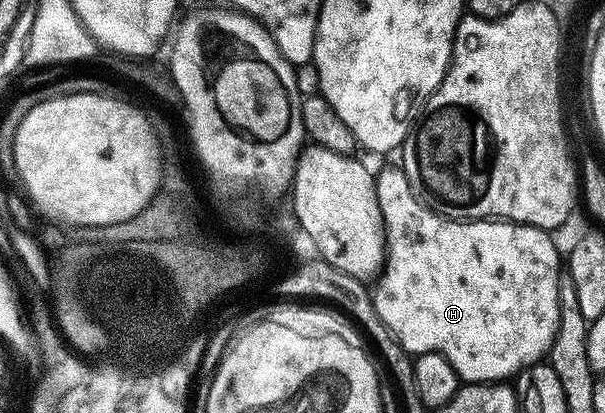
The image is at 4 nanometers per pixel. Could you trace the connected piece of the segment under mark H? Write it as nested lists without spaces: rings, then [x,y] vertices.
[[[391,190],[379,192],[381,204],[386,207],[386,245],[388,254],[383,273],[379,276],[376,291],[372,295],[372,304],[376,307],[378,317],[388,330],[392,332],[397,343],[413,356],[425,355],[427,351],[436,351],[450,365],[464,383],[494,383],[508,381],[520,374],[526,367],[539,363],[552,350],[552,342],[560,324],[560,280],[562,278],[562,255],[556,252],[552,239],[547,230],[542,227],[528,227],[525,223],[510,223],[507,221],[493,221],[491,219],[477,219],[475,221],[461,221],[459,219],[445,219],[435,211],[425,209],[419,202],[392,203]]]

